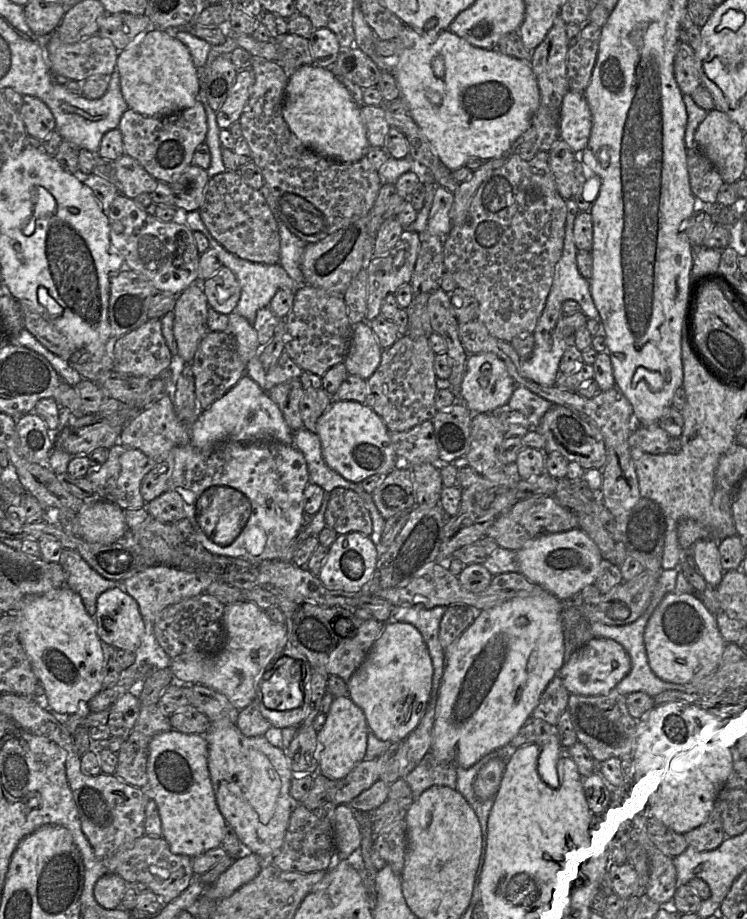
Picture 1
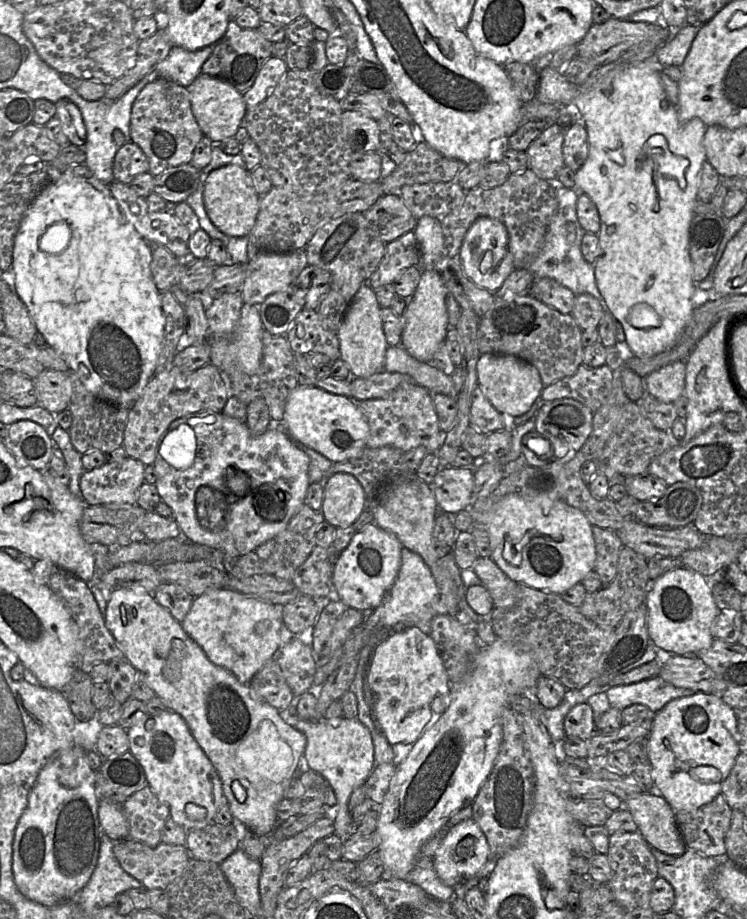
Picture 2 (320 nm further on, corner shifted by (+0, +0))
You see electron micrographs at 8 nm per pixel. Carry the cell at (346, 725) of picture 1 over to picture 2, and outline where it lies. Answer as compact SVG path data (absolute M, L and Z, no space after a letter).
M287 709L279 712L281 718L290 726L301 731L306 737L303 757L309 768L323 776L335 792L337 803L333 806L332 818L334 834L343 842L351 837L353 818L348 800L353 790L364 784L375 765L374 745L371 733L357 718L342 717L336 721L302 720L291 715Z

